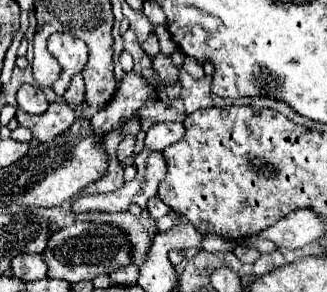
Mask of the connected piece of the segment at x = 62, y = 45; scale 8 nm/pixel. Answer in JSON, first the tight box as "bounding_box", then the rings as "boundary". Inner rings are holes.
{"bounding_box":[50,32,88,96],"boundary":[[[58,32],[58,46],[50,46],[50,54],[60,62],[62,70],[64,70],[62,76],[52,86],[54,92],[62,96],[70,84],[72,74],[78,74],[82,70],[86,58],[88,58],[88,50],[80,38],[76,38],[68,32]]]}

